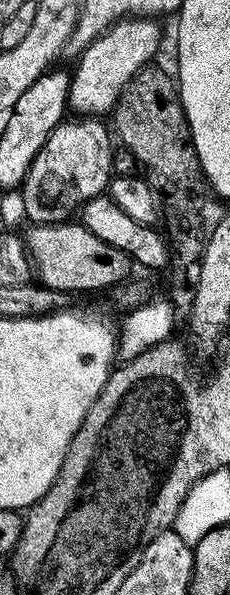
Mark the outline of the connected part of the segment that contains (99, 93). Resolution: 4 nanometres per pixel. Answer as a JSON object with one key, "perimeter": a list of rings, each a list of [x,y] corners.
{"perimeter":[[[134,16],[117,20],[79,53],[76,69],[71,69],[72,85],[68,107],[84,118],[96,118],[111,113],[122,90],[141,68],[151,65],[160,48],[160,28],[155,19]]]}

